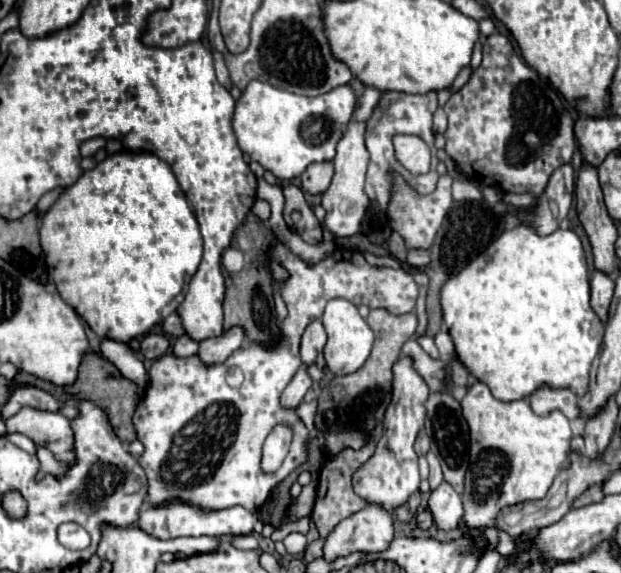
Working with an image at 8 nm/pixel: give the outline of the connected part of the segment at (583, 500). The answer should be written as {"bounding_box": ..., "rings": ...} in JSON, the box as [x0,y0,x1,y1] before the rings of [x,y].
{"bounding_box":[572,483,604,507],"rings":[[[596,483],[596,487],[588,487],[588,491],[584,491],[584,495],[576,497],[576,503],[572,503],[572,507],[584,507],[588,503],[600,503],[600,499],[604,499],[602,485],[604,483]]]}

